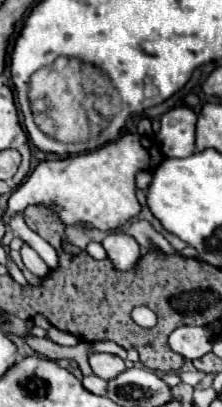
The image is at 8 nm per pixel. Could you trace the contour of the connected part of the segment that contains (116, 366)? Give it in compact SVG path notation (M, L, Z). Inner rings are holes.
M101 352L92 353L88 357L92 370L97 370L97 375L103 380L115 378L119 372L125 370L125 362L119 356L113 354L101 354Z

